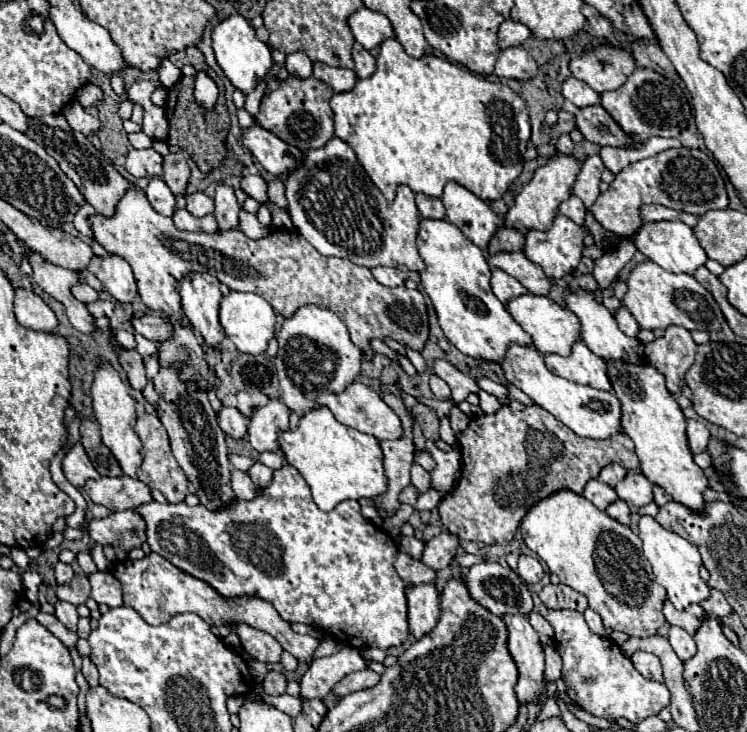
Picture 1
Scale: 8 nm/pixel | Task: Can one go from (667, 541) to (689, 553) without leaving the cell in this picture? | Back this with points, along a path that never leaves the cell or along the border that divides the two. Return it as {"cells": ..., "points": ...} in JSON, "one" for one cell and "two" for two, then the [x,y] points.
{"cells":"one","points":[[668,541]]}

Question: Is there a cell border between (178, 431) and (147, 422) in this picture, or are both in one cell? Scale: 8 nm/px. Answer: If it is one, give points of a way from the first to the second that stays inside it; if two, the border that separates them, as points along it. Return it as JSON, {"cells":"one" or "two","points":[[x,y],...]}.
{"cells":"two","points":[[160,418],[165,430],[168,432],[173,456],[175,456],[179,466],[187,475],[191,490]]}

